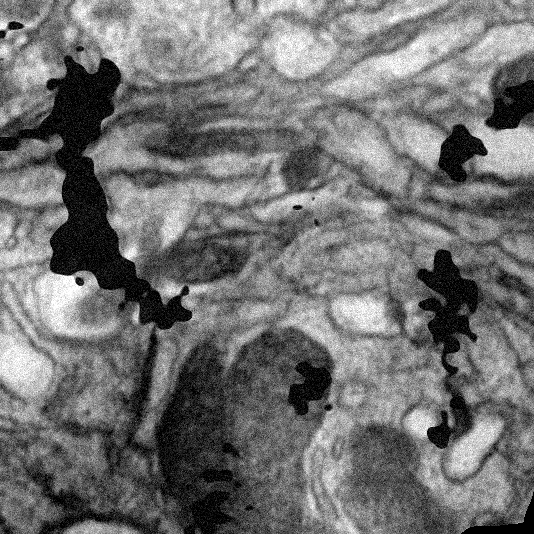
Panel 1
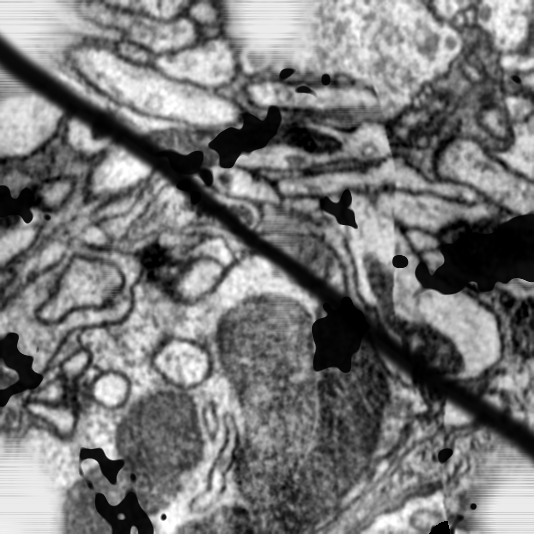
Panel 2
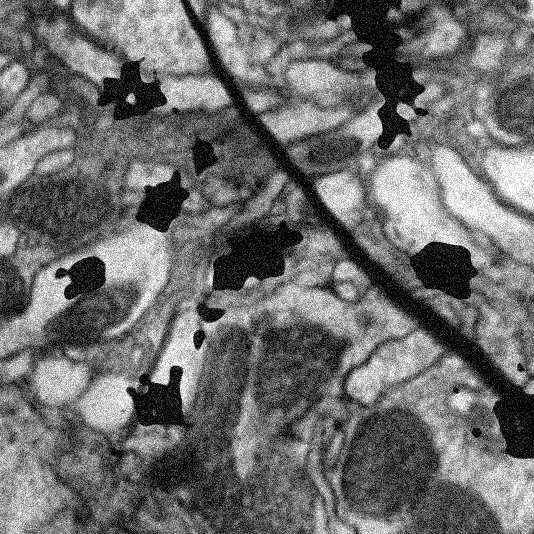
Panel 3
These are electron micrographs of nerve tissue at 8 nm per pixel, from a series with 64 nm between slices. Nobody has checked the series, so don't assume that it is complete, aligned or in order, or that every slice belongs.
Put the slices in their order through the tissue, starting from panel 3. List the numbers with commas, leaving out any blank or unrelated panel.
3, 2, 1

